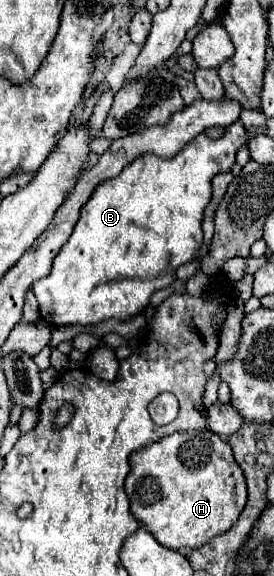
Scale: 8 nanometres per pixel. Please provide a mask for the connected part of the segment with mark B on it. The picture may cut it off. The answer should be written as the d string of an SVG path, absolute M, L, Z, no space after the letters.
M242 121L228 125L218 139L210 139L206 133L200 133L192 139L182 151L170 159L144 153L134 159L128 167L122 169L118 177L102 181L90 199L80 209L80 219L74 225L74 231L54 257L52 271L48 277L36 281L32 291L40 303L42 319L52 327L64 325L94 325L104 319L128 319L140 313L150 295L156 289L164 289L174 281L174 271L194 259L202 243L202 217L204 207L212 199L212 179L218 173L230 171L234 165L236 151L246 143L246 129Z

